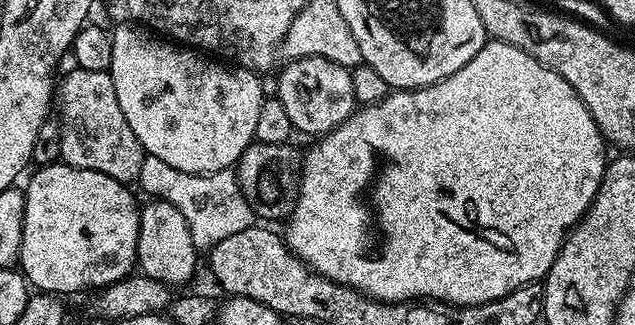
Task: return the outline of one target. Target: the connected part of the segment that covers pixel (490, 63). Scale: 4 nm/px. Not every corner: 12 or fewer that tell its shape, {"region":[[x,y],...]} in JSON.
{"region":[[503,40],[305,149],[286,247],[388,304],[545,281],[607,141]]}

